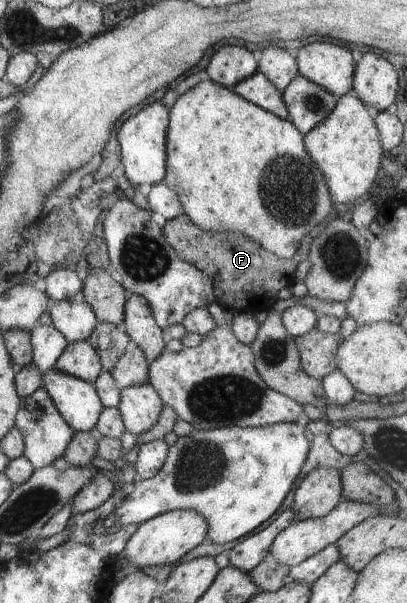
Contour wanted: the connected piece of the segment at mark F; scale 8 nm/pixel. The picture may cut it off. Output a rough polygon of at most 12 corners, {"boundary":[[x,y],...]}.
{"boundary":[[186,214],[161,229],[233,312],[272,310],[315,234],[282,259]]}

